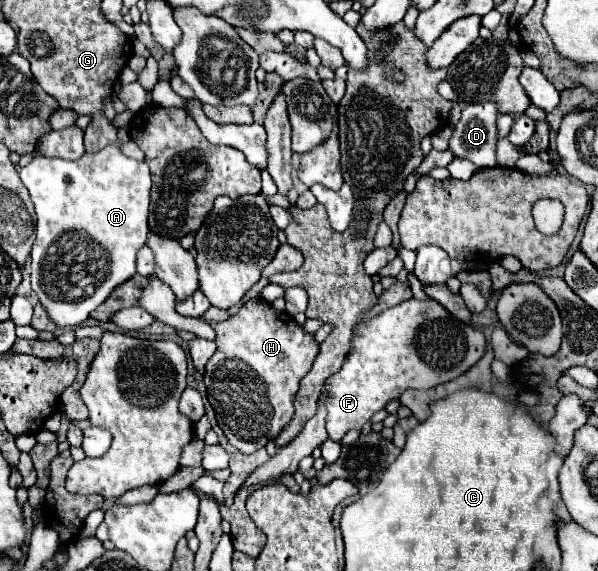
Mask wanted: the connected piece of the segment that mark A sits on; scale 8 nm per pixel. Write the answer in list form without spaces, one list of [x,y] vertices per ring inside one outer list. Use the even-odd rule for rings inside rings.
[[[115,140],[111,142],[109,146],[105,146],[103,150],[99,152],[85,152],[79,160],[75,162],[67,162],[67,160],[59,160],[59,158],[45,158],[45,156],[37,156],[33,158],[27,166],[19,168],[19,176],[21,176],[21,182],[25,184],[25,188],[29,190],[31,194],[31,200],[33,200],[33,206],[35,206],[35,212],[37,212],[37,238],[33,244],[33,250],[31,250],[31,286],[39,298],[39,302],[47,308],[49,316],[55,320],[57,326],[61,328],[69,328],[69,326],[79,326],[83,320],[89,318],[89,314],[101,306],[109,296],[111,292],[127,282],[137,270],[135,270],[135,258],[137,258],[137,252],[145,246],[147,242],[147,236],[149,236],[149,228],[147,228],[147,214],[149,214],[149,190],[151,190],[151,174],[149,174],[149,168],[145,162],[137,162],[129,156],[125,156],[121,152],[121,146],[123,142],[121,140]]]

